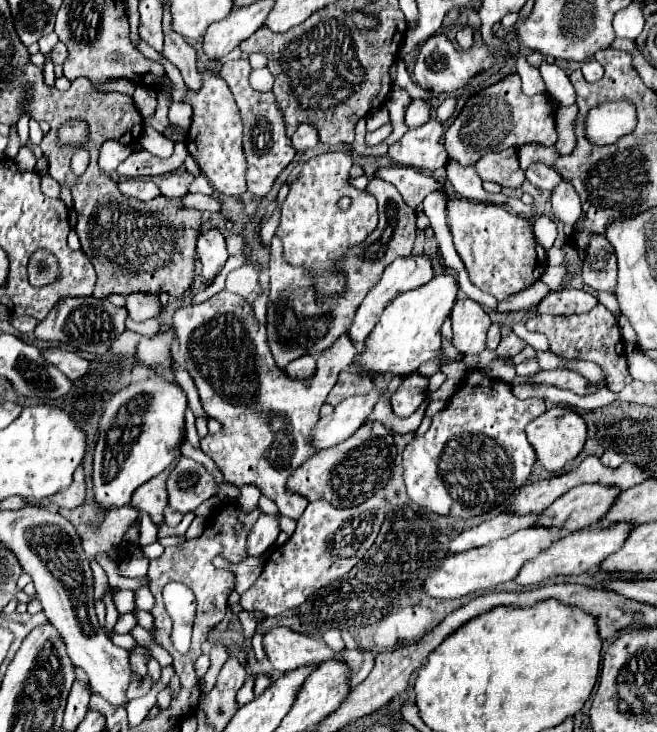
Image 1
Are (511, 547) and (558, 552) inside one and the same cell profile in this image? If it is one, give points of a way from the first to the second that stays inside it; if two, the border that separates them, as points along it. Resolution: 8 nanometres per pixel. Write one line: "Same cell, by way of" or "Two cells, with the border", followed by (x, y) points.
Two cells, with the border (514, 580), (525, 563), (541, 555), (543, 551), (546, 551), (553, 543), (556, 543), (566, 534)

